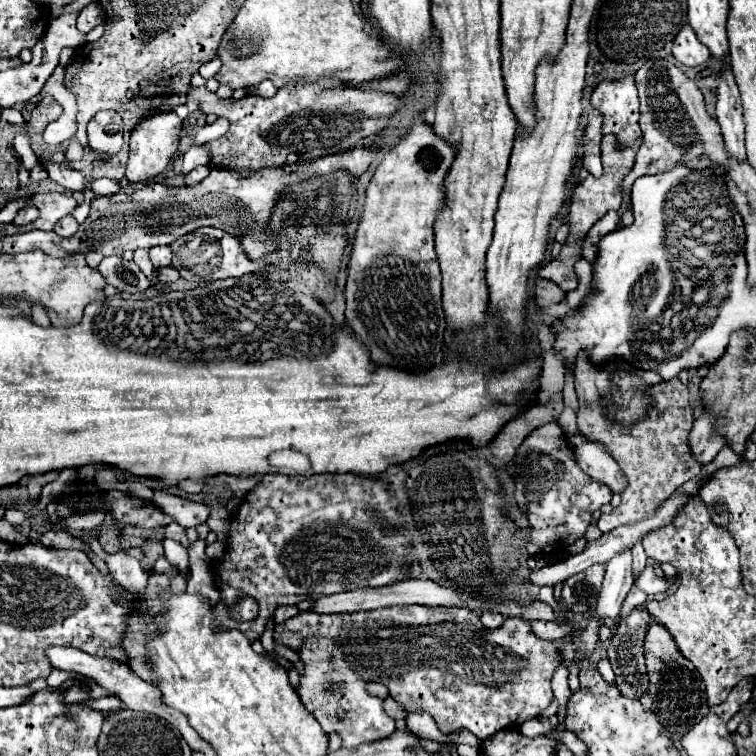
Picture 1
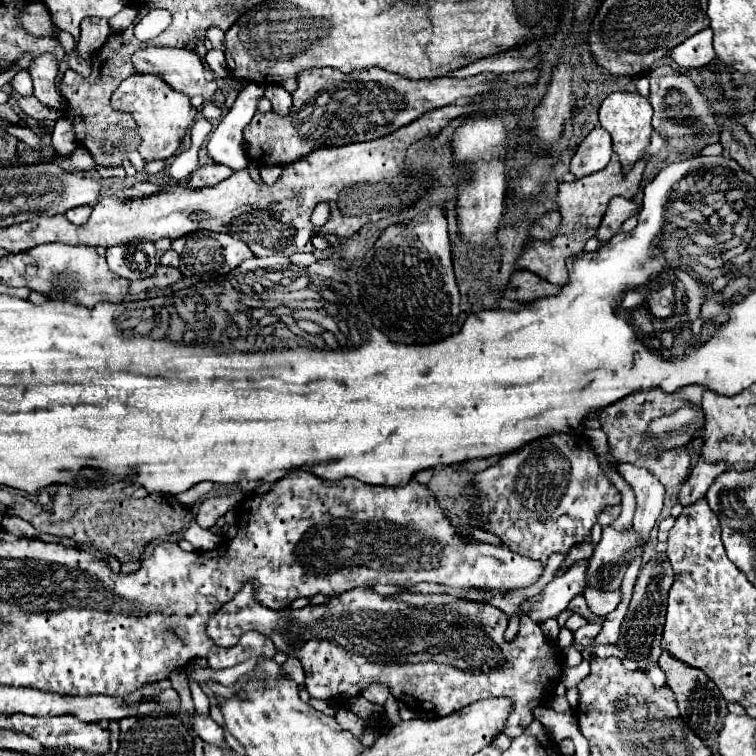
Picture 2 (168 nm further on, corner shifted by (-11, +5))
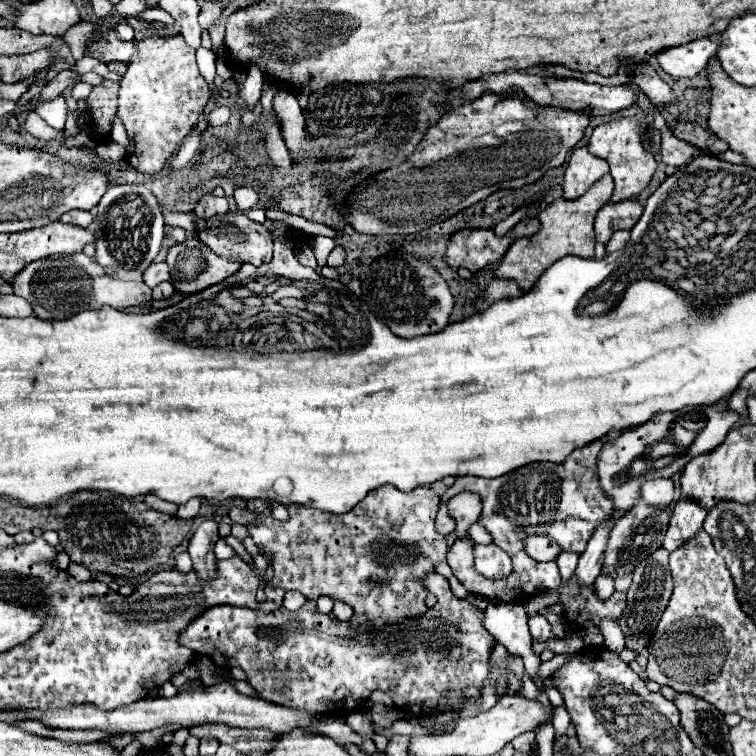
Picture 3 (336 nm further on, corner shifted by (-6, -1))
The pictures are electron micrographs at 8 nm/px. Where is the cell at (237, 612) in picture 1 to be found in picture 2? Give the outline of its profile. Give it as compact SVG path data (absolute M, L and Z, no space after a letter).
M247 582L239 594L223 608L215 618L209 620L207 634L219 646L233 646L235 640L247 630L257 630L273 640L277 650L287 656L295 656L305 670L305 686L309 696L315 698L343 698L349 700L357 696L365 686L373 682L387 684L391 694L411 710L427 710L437 716L449 716L477 700L505 696L511 700L513 708L505 722L503 734L517 738L533 720L533 710L545 706L549 696L555 694L555 688L561 680L561 656L559 648L547 640L541 626L531 622L525 614L521 616L521 628L515 640L507 642L503 638L507 630L507 616L491 606L479 602L451 602L441 594L433 594L431 602L421 606L409 606L397 602L397 598L385 598L375 594L371 588L353 588L345 594L331 598L319 606L305 606L301 610L271 610L255 598L255 586Z

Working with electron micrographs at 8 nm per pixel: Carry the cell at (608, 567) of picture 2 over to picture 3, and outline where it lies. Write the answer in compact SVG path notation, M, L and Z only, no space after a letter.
M638 500L638 504L622 518L616 522L612 536L606 544L606 552L604 552L604 570L616 578L616 576L624 576L626 572L632 572L646 556L650 556L652 552L656 552L662 546L662 536L666 534L666 528L670 524L670 512L668 508L660 510L654 508L652 504L648 504L646 500Z

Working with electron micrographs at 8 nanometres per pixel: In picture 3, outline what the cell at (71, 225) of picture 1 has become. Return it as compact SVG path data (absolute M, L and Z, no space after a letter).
M70 210L66 214L60 216L62 222L70 222L72 226L80 226L80 228L88 228L92 224L92 214L90 212L82 212L82 210Z

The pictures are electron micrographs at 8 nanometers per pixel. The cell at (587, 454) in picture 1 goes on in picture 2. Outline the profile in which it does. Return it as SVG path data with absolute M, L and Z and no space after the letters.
M627 462L617 464L617 470L635 490L637 510L635 510L635 518L633 518L633 530L639 534L639 542L643 544L643 542L647 542L649 532L657 524L657 518L663 508L665 490L663 490L661 482L653 474L649 474L649 470L635 468Z

